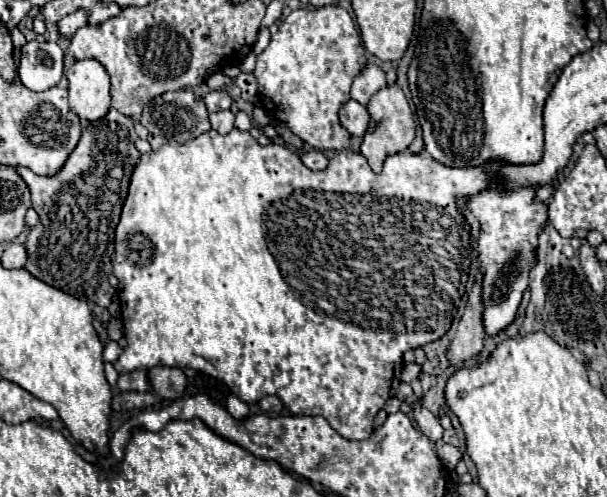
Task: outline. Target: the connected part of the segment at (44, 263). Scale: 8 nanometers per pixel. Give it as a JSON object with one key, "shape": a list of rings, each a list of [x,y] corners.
{"shape":[[[110,108],[102,120],[84,122],[76,150],[56,176],[46,178],[16,166],[16,172],[32,192],[32,208],[40,214],[40,222],[30,230],[24,244],[28,252],[24,270],[78,300],[94,302],[102,308],[108,308],[112,302],[108,274],[114,258],[114,230],[128,196],[132,170],[140,160],[136,138],[134,120]]]}

